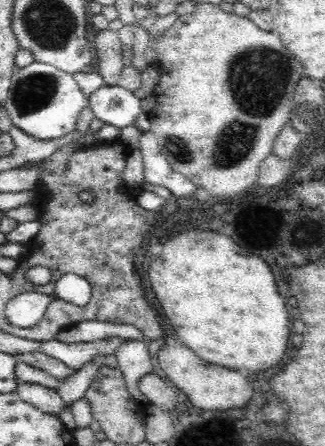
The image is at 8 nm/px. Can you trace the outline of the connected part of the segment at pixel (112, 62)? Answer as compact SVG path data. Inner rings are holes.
M106 28L97 30L94 44L98 59L97 73L103 78L104 85L117 84L124 68L121 64L122 42L118 39L115 31Z

